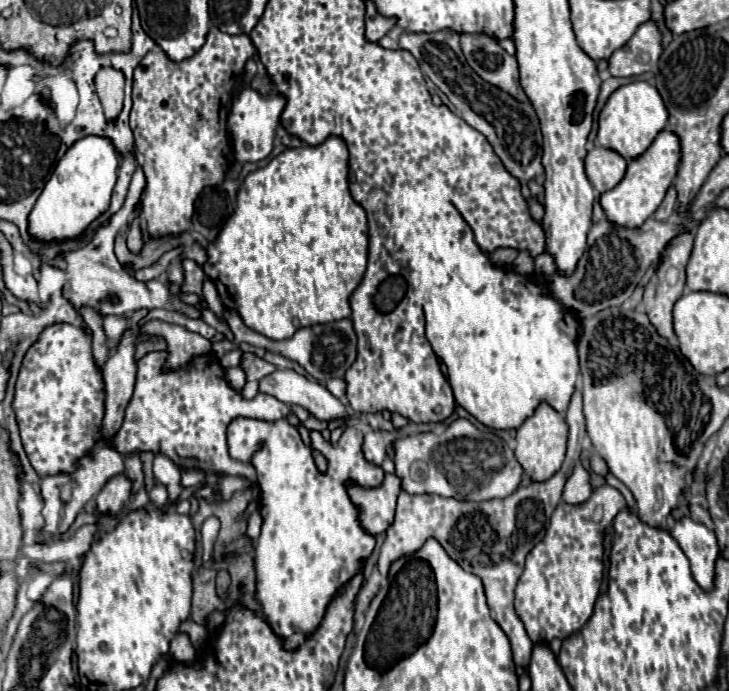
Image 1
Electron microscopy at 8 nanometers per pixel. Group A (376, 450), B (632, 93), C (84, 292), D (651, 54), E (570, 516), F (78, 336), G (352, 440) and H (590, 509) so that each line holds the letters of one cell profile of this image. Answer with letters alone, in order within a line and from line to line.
A
B
C
D
E H
F
G

